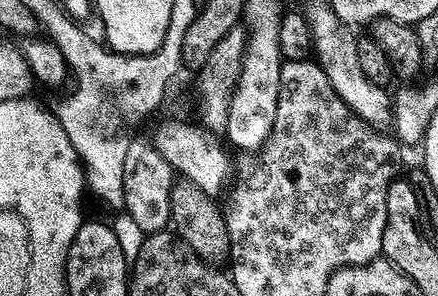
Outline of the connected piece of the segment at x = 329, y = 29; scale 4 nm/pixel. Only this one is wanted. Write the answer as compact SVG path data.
M328 20L322 23L321 29L319 25L319 31L314 32L313 35L313 57L317 65L327 75L327 79L331 82L336 94L347 103L349 109L365 124L375 129L392 126L392 96L384 86L371 84L360 69L359 58L355 50L357 46L356 34L338 29L334 20Z

